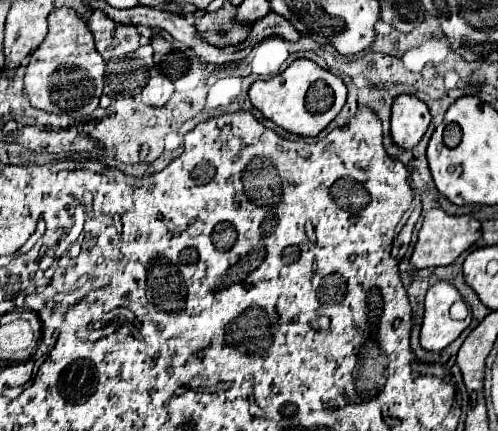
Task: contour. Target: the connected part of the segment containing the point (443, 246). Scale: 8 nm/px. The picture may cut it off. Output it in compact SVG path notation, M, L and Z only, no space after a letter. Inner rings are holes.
M431 209L423 219L419 239L417 239L413 255L411 255L411 265L417 269L451 265L479 237L481 237L481 223L475 217L471 217L471 215L455 217L455 215L445 213L443 209Z

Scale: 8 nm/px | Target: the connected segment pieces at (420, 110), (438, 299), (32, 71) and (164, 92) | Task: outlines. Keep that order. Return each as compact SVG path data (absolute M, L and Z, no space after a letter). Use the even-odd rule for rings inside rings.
M399 95L393 103L391 113L393 143L403 151L413 149L425 135L429 121L431 121L429 109L421 99L411 95Z
M437 281L429 287L425 295L425 315L421 325L421 347L427 351L441 351L453 343L465 327L469 327L471 317L455 321L449 317L449 307L461 299L461 293L447 281Z
M67 7L53 9L47 21L49 33L45 41L35 51L31 51L31 61L25 71L25 93L35 109L83 119L99 107L105 61L97 53L93 35L89 33L87 23L77 15L77 11Z
M163 75L151 77L143 89L143 103L151 105L151 107L161 107L169 101L173 91L175 91L175 85L171 79L167 79Z

